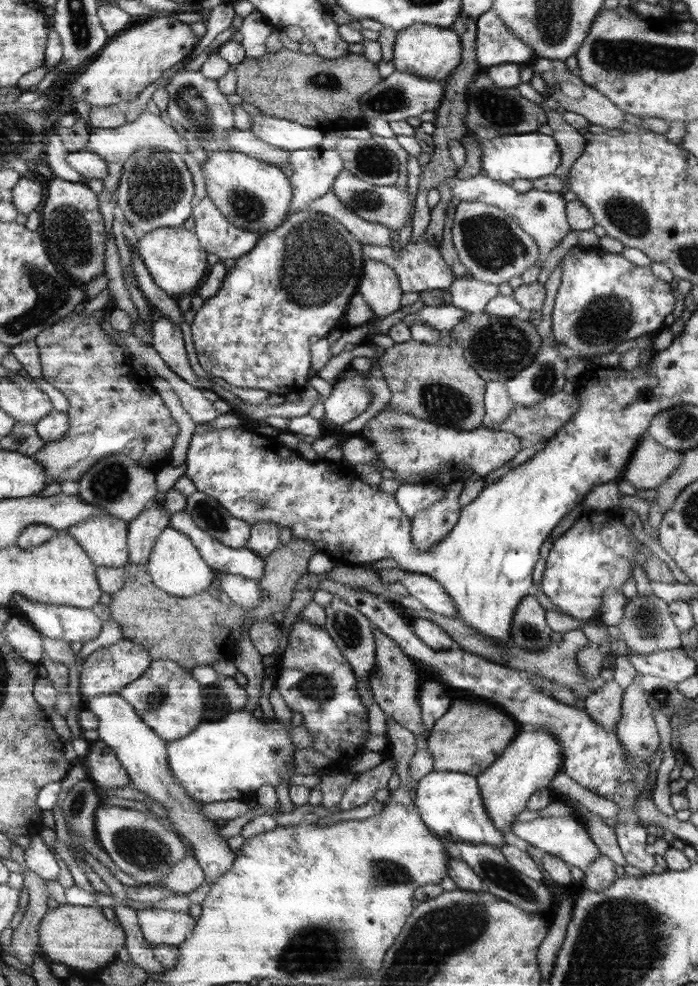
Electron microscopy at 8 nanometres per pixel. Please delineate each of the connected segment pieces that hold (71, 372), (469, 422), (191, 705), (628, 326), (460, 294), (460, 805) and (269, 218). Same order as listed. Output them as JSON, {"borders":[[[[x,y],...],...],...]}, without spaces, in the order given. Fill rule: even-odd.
{"borders":[[[[102,308],[87,316],[86,310],[80,309],[36,335],[35,343],[39,348],[42,377],[60,390],[70,404],[70,409],[66,413],[70,429],[64,435],[64,439],[44,444],[34,456],[34,460],[38,460],[46,470],[48,482],[78,482],[98,460],[107,455],[124,454],[136,464],[147,468],[150,462],[166,458],[170,450],[173,450],[172,446],[175,446],[174,440],[179,437],[178,426],[162,398],[154,390],[144,390],[144,386],[138,382],[137,372],[126,362],[126,354],[122,354],[122,350],[102,332],[100,320],[103,319],[103,313],[106,318],[106,312],[108,310]]],[[[449,331],[441,332],[438,342],[432,344],[414,339],[396,343],[386,349],[377,362],[392,392],[389,405],[398,412],[411,413],[420,420],[468,432],[483,426],[487,380],[466,359],[465,348]]],[[[154,658],[147,673],[124,687],[119,695],[129,701],[142,719],[167,742],[190,735],[202,720],[204,704],[199,681],[194,680],[194,674],[170,659]]],[[[593,248],[587,250],[583,249],[580,252],[575,252],[575,254],[569,252],[562,259],[562,264],[563,271],[561,283],[557,290],[551,314],[551,329],[556,340],[568,345],[570,348],[573,348],[579,356],[586,356],[588,355],[588,352],[592,352],[594,355],[596,353],[604,354],[606,352],[612,352],[612,350],[616,349],[615,346],[618,346],[618,344],[624,342],[624,340],[634,340],[634,338],[638,338],[639,336],[656,332],[656,330],[664,324],[664,318],[666,318],[668,314],[672,314],[672,310],[674,310],[674,304],[676,304],[677,300],[674,298],[674,292],[672,292],[672,288],[670,288],[670,283],[668,281],[662,282],[662,280],[651,271],[650,267],[636,266],[629,260],[626,260],[626,258],[624,258],[620,253],[612,254],[612,252]]],[[[469,276],[456,278],[448,289],[452,294],[451,305],[469,313],[483,312],[487,302],[500,294],[496,285]]],[[[432,771],[417,781],[415,805],[423,823],[436,834],[470,844],[486,843],[495,847],[506,844],[503,833],[495,827],[484,805],[478,778],[463,772]]],[[[234,150],[208,154],[201,168],[208,198],[234,226],[261,236],[276,230],[287,219],[294,202],[294,188],[283,169]]]]}

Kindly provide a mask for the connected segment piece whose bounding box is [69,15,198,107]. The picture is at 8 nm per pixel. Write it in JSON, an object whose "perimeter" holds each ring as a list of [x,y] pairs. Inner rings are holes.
{"perimeter":[[[167,15],[150,18],[144,24],[134,24],[107,42],[107,47],[70,85],[70,96],[74,102],[84,101],[91,106],[124,105],[148,84],[156,82],[166,70],[182,62],[196,44],[198,35],[194,35],[190,25]]]}

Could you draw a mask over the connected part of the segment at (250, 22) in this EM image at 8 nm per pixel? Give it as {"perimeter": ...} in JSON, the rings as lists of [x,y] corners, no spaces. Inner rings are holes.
{"perimeter":[[[256,9],[250,15],[244,17],[242,26],[237,30],[243,36],[241,46],[244,48],[245,57],[256,59],[264,57],[267,54],[267,36],[274,29],[274,26]]]}

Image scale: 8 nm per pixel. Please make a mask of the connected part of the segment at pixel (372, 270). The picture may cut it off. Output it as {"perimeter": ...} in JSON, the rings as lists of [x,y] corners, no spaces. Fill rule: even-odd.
{"perimeter":[[[374,259],[364,263],[364,276],[360,280],[359,293],[370,305],[375,317],[384,319],[400,309],[404,296],[396,271]]]}

